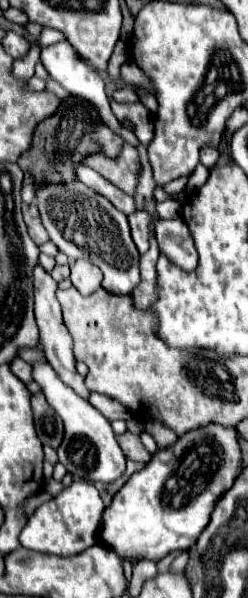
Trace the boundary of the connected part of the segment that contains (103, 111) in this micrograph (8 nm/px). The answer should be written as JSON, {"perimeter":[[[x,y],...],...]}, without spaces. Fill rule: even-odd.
{"perimeter":[[[61,41],[61,43],[55,43],[55,45],[43,47],[43,51],[41,51],[41,63],[43,63],[45,69],[49,71],[49,75],[51,75],[55,81],[59,81],[71,95],[85,97],[85,101],[89,101],[89,103],[97,109],[99,117],[101,117],[103,121],[107,121],[107,125],[109,125],[115,133],[119,133],[125,142],[134,147],[140,144],[134,133],[132,131],[125,131],[123,125],[119,125],[117,117],[113,115],[113,111],[111,111],[111,107],[109,107],[109,101],[107,101],[107,95],[105,95],[105,83],[103,83],[103,79],[97,77],[97,75],[77,57],[77,51],[75,51],[67,41]]]}

